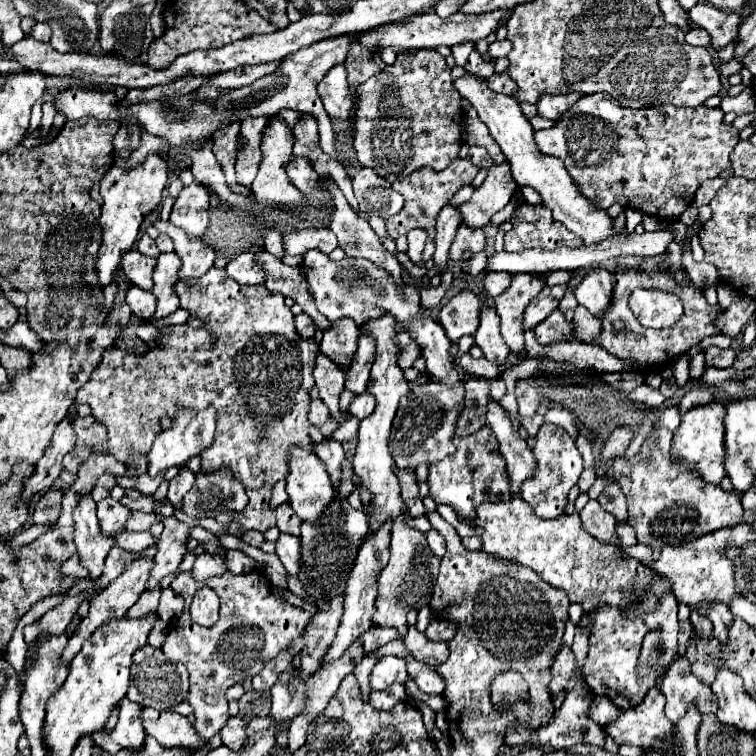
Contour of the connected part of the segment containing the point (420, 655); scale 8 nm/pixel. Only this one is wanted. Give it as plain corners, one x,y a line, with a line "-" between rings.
416,626
408,628
408,632
402,638
402,642
406,644
408,652
416,660
422,660
424,664
438,666
440,662
444,662
448,658
448,644
446,642
432,642
432,640
428,640
424,632
416,630

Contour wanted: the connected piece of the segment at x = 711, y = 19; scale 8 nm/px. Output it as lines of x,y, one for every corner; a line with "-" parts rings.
698,2
690,12
690,20
702,28
708,30
710,34
710,48
714,52
720,52
724,46
732,44
734,38
738,36
738,24
740,16
734,12
724,12
718,10
706,2

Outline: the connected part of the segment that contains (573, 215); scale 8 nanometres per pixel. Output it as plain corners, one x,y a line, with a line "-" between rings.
464,72
464,76
454,80
454,88
460,92
462,98
470,100
470,104
476,108
480,120
488,126
492,138
498,142
500,150
504,152
504,156
510,164
510,170
512,170
516,184
520,188
528,186
528,188
536,190
542,196
542,204
552,210
552,216
556,222
562,222
570,232
580,236
584,240
584,244
596,244
596,242
602,242
602,240
612,238
612,236
628,234
626,230
618,232
614,228
614,218
610,218
606,210
598,208
592,200
588,200
580,192
578,184
566,172
564,162
560,158
546,156
538,150
538,146
534,142
534,130
532,130
528,118
522,114
520,104
512,96
492,92
488,88
486,80
478,74
472,74
472,72

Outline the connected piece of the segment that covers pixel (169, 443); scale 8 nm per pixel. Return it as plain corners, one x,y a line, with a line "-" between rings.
208,408
204,412
186,412
186,410
180,410
172,422
176,422
170,430
162,430
154,444
152,444
152,450
148,454
148,474
154,478
156,474
168,470
170,466
182,466
188,458
200,454
204,448
208,448
212,444
212,438
214,438
214,428
216,428
216,412
214,408

